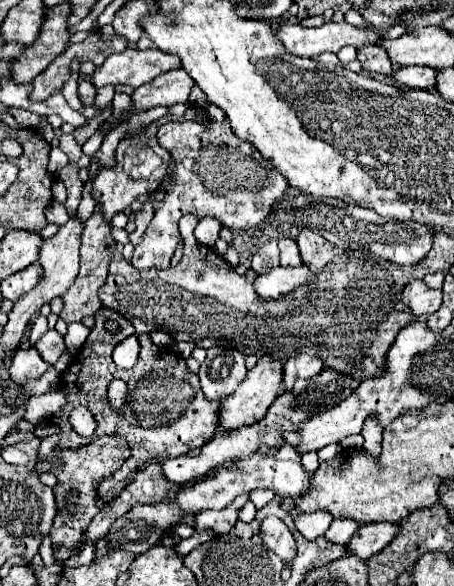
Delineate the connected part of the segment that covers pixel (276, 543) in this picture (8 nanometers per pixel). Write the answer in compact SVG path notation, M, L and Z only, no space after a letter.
M266 517L260 523L258 535L264 541L264 545L270 547L274 553L282 553L282 555L296 553L296 543L294 543L292 533L278 517Z

